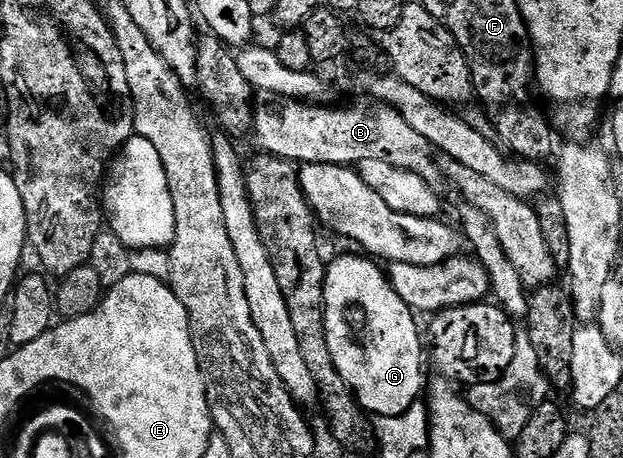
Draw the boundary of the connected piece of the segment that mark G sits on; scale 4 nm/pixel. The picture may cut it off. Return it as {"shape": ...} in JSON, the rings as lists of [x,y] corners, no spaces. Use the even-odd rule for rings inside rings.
{"shape":[[[364,254],[357,255],[341,255],[337,260],[328,264],[325,272],[325,332],[327,333],[327,349],[331,349],[331,361],[335,361],[335,369],[339,369],[339,377],[343,377],[343,381],[347,381],[347,385],[353,388],[353,395],[359,402],[361,407],[370,416],[378,415],[401,415],[407,409],[411,409],[411,405],[418,402],[420,393],[423,391],[423,383],[421,387],[421,335],[417,332],[417,323],[415,313],[405,304],[403,297],[399,297],[399,293],[393,288],[390,276],[385,275],[376,267],[378,264],[372,258],[366,257]]]}

